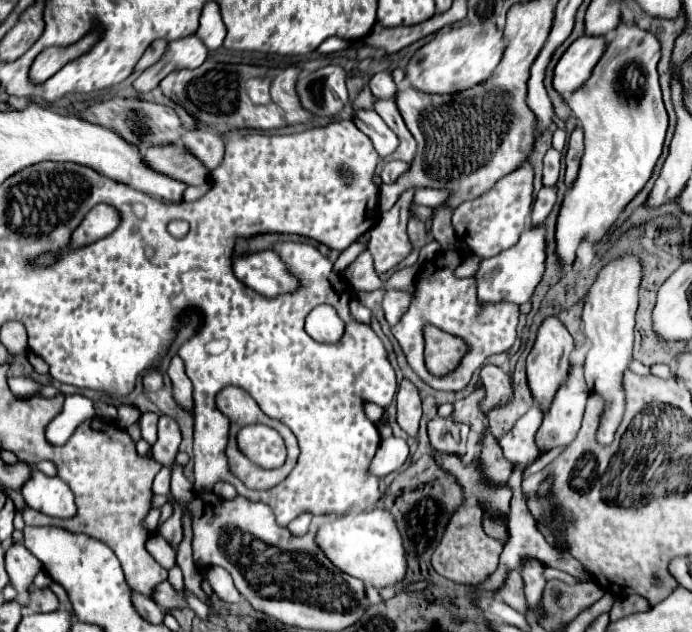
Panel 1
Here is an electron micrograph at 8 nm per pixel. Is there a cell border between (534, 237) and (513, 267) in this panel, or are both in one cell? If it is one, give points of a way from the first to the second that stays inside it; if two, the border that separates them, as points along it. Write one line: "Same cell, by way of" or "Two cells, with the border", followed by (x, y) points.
Same cell, by way of (527, 255)

